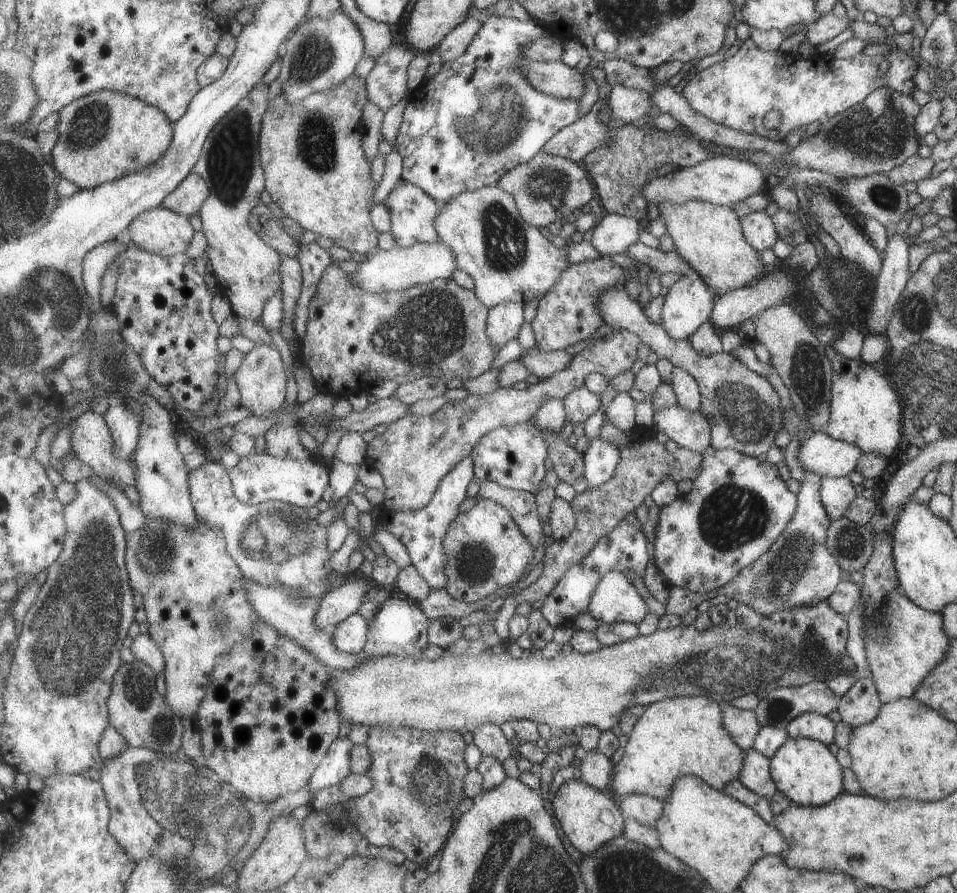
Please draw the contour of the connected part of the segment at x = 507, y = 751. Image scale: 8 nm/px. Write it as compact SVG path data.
M487 723L480 726L473 733L473 743L483 756L495 757L502 762L517 754L516 745L507 740L507 736L503 734L503 730L498 724Z

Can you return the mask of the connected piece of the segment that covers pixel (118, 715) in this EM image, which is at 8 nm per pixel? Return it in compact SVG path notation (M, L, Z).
M139 660L124 663L115 675L112 695L108 700L110 726L123 736L131 747L143 747L161 754L175 754L184 743L184 724L157 688L157 673Z

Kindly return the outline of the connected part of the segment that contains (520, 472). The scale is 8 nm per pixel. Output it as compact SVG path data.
M534 421L492 430L481 438L470 454L474 460L475 479L495 481L508 489L535 493L548 471L545 460L549 458L549 447L544 432Z

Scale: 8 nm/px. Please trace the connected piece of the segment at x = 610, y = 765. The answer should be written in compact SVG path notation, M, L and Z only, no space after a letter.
M599 750L587 753L582 763L581 780L602 791L609 791L613 775L614 763L606 754Z

